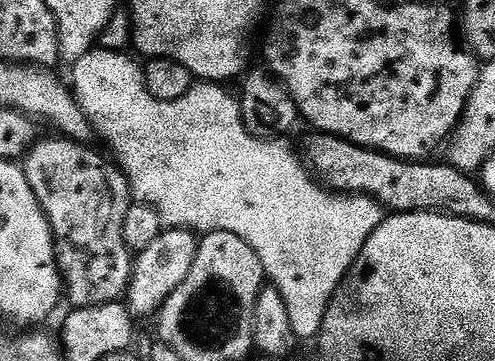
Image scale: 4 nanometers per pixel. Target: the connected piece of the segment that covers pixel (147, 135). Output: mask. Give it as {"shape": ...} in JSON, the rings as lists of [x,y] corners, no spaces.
{"shape":[[[127,18],[122,19],[122,24],[119,24],[116,19],[109,21],[107,28],[98,38],[98,43],[101,48],[89,50],[87,56],[79,56],[79,60],[72,63],[73,82],[71,78],[71,89],[77,97],[77,103],[81,105],[83,112],[89,117],[89,123],[93,125],[94,131],[99,135],[99,138],[102,138],[113,149],[114,155],[112,154],[112,157],[115,159],[116,165],[120,166],[122,172],[124,172],[134,199],[155,207],[161,213],[162,223],[166,227],[175,230],[192,230],[201,236],[211,232],[231,232],[235,236],[239,236],[239,240],[247,240],[247,244],[251,244],[251,248],[255,248],[255,256],[259,256],[259,260],[263,264],[266,279],[276,287],[279,294],[283,296],[283,300],[286,301],[287,312],[291,315],[291,328],[295,332],[295,336],[299,340],[305,340],[305,338],[316,339],[323,328],[323,316],[327,316],[327,308],[331,304],[335,292],[341,287],[342,280],[349,275],[349,270],[355,264],[355,260],[359,260],[359,256],[363,252],[363,244],[367,244],[371,232],[375,232],[375,228],[379,228],[379,224],[385,221],[387,217],[385,207],[376,202],[374,198],[367,197],[366,194],[342,194],[322,186],[313,177],[309,167],[305,165],[298,147],[294,143],[292,146],[291,143],[285,142],[289,140],[284,137],[255,137],[245,127],[245,121],[241,115],[240,101],[234,95],[232,98],[225,91],[228,89],[224,85],[198,81],[190,94],[179,100],[174,102],[155,100],[155,96],[151,96],[151,92],[147,92],[145,87],[145,71],[142,63],[140,61],[137,63],[136,60],[138,61],[138,59],[136,57],[133,57],[133,59],[128,58],[125,54],[120,54],[121,51],[125,49],[128,51],[132,47],[132,23]]]}

